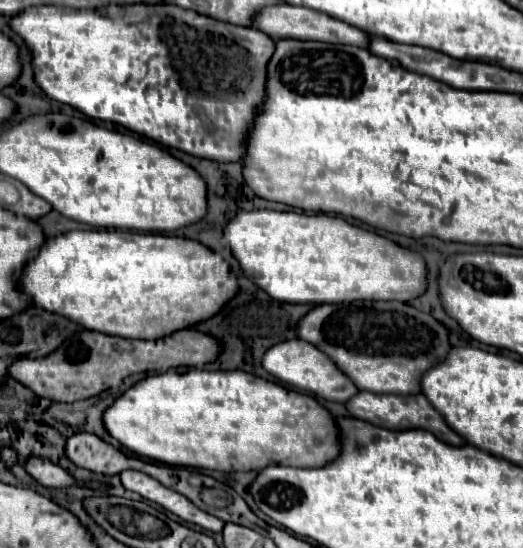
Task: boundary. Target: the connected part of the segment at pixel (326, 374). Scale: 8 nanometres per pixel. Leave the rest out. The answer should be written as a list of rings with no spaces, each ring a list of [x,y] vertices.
[[[286,340],[286,342],[272,346],[272,350],[268,350],[268,354],[264,354],[262,366],[278,380],[282,380],[290,386],[296,386],[302,392],[324,398],[328,402],[346,402],[352,394],[358,392],[358,388],[332,364],[332,360],[326,358],[326,354],[322,354],[318,348],[310,346],[304,340]]]

